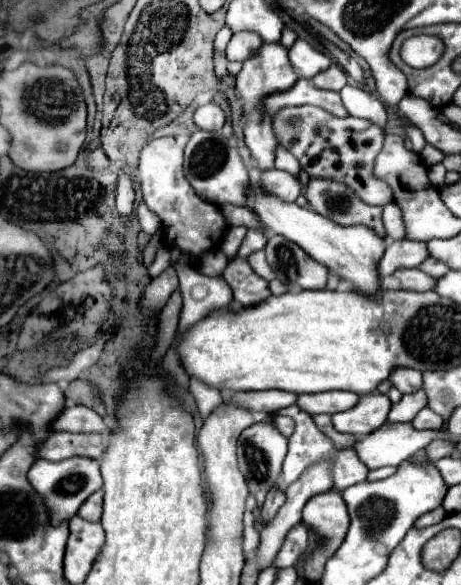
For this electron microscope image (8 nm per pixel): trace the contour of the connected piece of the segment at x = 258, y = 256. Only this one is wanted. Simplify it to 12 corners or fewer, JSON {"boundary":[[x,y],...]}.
{"boundary":[[255,251],[247,257],[259,277],[275,279],[265,251]]}

